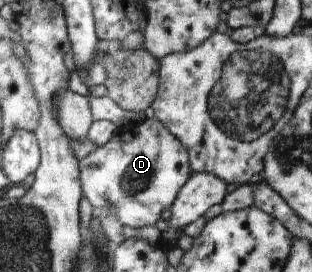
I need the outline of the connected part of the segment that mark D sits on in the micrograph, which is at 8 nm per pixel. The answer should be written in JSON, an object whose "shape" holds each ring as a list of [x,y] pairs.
{"shape":[[[156,117],[146,118],[143,122],[133,124],[129,131],[115,134],[105,145],[96,147],[95,151],[80,159],[79,168],[84,196],[92,205],[93,211],[99,213],[109,210],[127,227],[156,225],[161,213],[172,207],[181,186],[193,172],[188,159],[188,148]]]}

